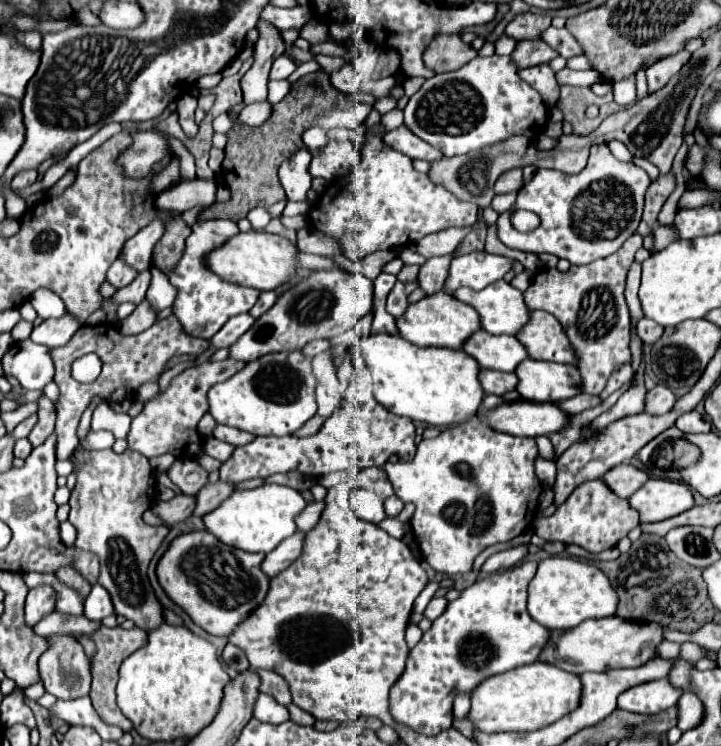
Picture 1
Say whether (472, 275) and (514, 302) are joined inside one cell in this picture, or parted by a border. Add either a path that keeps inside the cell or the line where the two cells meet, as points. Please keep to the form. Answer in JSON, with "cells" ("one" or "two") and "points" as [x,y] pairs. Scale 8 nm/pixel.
{"cells":"two","points":[[454,295],[459,289],[480,291],[486,288],[486,286],[502,279]]}

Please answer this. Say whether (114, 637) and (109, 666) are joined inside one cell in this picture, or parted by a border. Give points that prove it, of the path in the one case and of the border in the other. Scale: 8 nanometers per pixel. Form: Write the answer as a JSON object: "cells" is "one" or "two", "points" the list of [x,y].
{"cells":"one","points":[[112,657]]}

